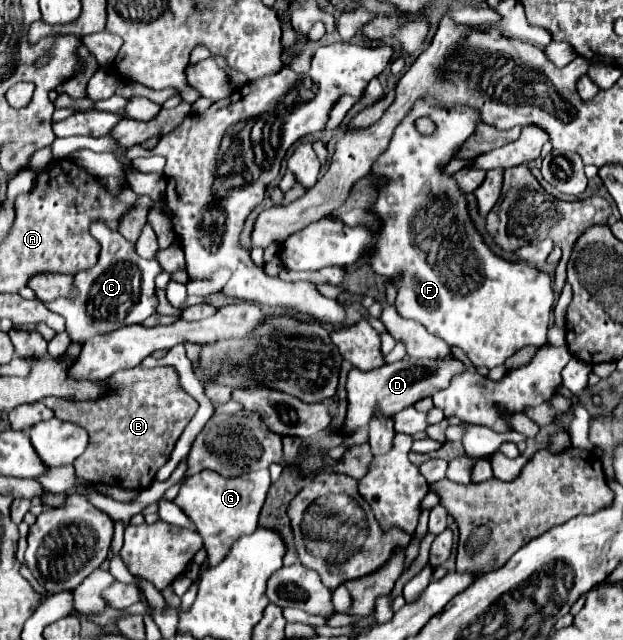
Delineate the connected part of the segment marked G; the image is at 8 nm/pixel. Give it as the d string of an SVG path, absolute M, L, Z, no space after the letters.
M203 470L181 484L181 490L173 502L193 520L199 536L203 538L209 556L209 566L219 564L219 558L223 558L223 550L227 550L227 546L231 546L235 538L257 530L257 518L265 502L267 490L269 470L255 471L255 478L253 476L251 482L243 478L225 478L215 472Z

